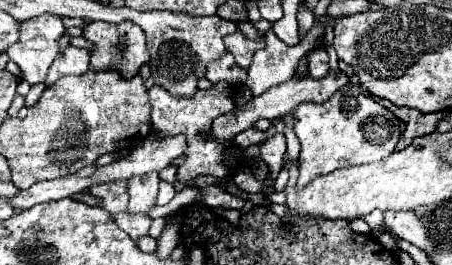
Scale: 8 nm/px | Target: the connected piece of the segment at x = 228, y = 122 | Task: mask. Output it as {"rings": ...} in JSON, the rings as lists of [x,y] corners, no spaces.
{"rings":[[[329,70],[329,74],[323,76],[323,78],[319,78],[319,80],[315,80],[315,78],[311,78],[311,76],[291,78],[291,80],[283,82],[283,84],[279,84],[279,86],[269,88],[265,94],[251,98],[251,100],[245,102],[243,106],[239,106],[239,108],[235,108],[235,110],[231,110],[231,112],[221,114],[219,118],[215,118],[213,128],[211,128],[211,134],[213,134],[213,138],[219,138],[219,142],[227,142],[227,140],[235,138],[239,132],[251,128],[251,126],[253,126],[257,120],[261,120],[261,118],[273,120],[273,118],[285,116],[285,114],[293,112],[301,102],[317,102],[317,104],[321,104],[321,102],[325,102],[327,98],[331,98],[339,88],[343,88],[347,82],[349,82],[349,76],[347,76],[345,72],[341,72],[341,70]]]}

